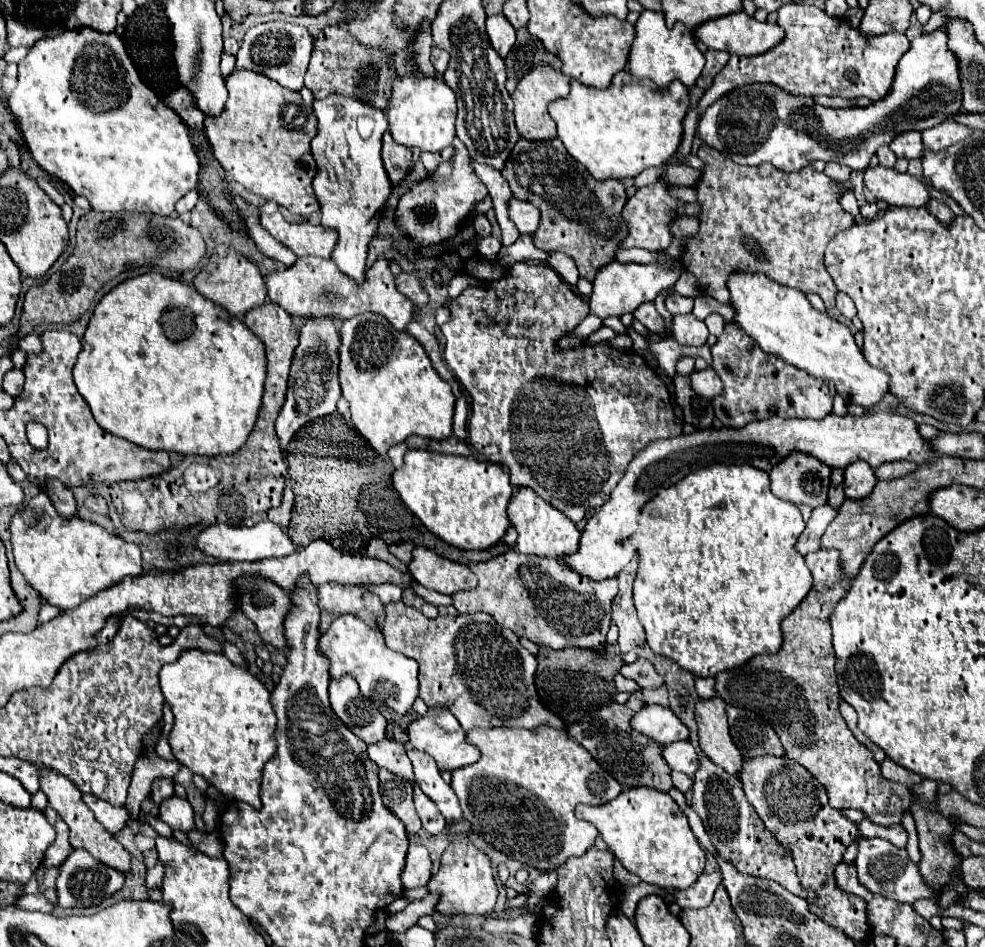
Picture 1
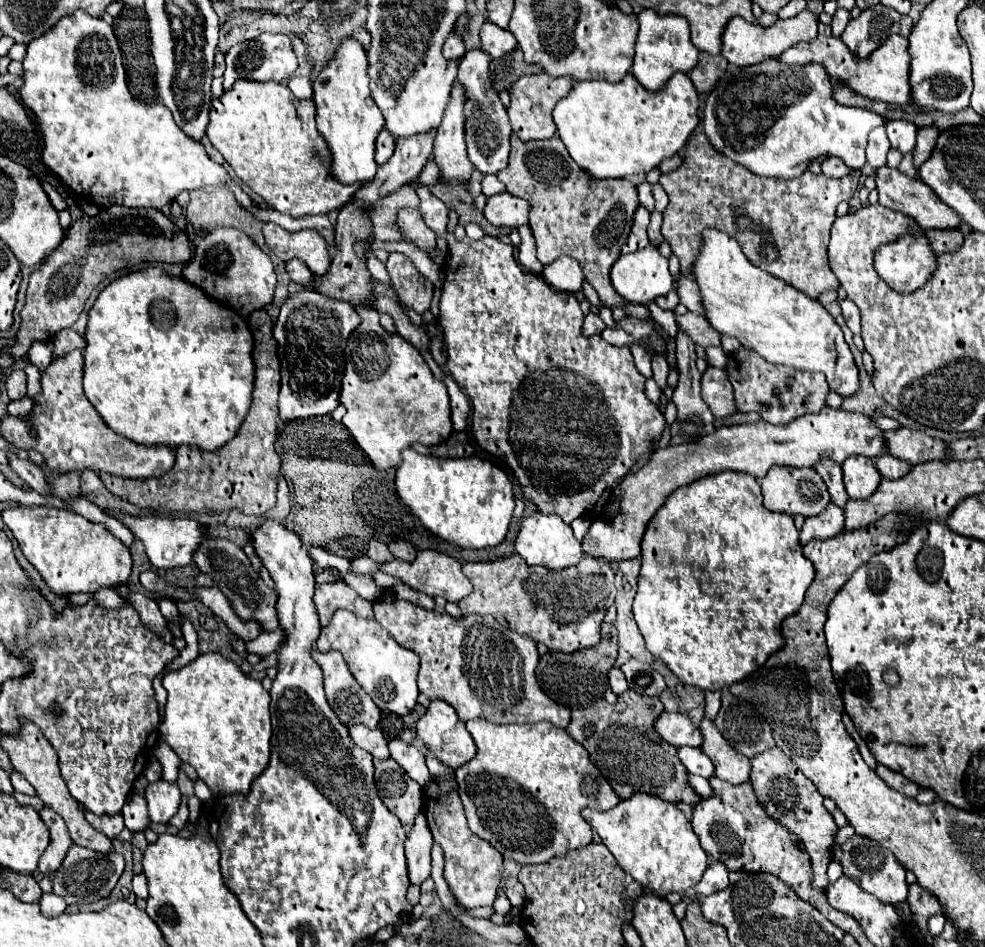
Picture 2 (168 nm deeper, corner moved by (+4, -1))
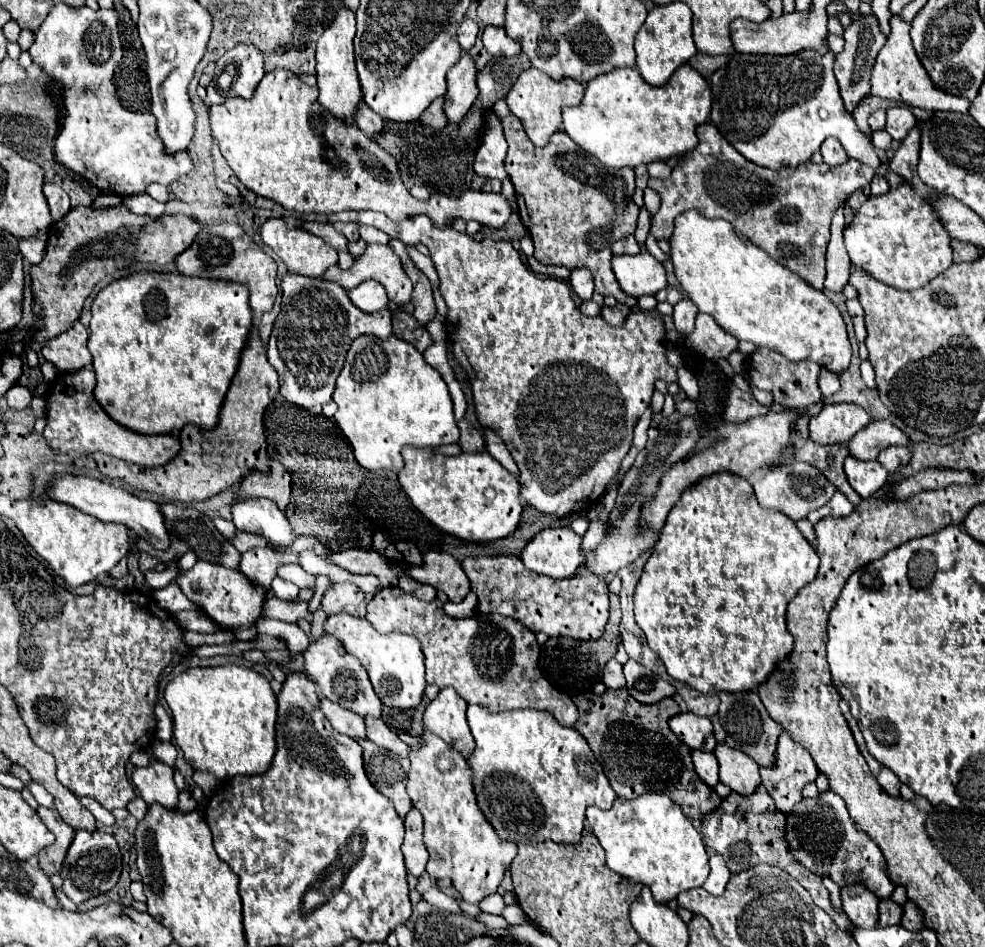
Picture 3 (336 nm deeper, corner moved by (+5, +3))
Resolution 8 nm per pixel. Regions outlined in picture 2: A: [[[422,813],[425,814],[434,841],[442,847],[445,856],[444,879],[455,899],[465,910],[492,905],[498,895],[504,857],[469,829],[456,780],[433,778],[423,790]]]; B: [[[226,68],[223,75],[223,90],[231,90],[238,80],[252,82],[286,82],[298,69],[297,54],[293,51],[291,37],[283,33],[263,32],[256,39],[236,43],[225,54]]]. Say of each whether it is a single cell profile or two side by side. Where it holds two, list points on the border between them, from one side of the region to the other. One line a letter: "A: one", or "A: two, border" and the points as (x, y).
A: one
B: one

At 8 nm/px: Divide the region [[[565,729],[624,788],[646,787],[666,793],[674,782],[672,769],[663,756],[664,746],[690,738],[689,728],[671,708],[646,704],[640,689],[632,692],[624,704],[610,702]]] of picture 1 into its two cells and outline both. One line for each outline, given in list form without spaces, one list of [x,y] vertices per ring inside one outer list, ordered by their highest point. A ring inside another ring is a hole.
[[[638,689],[632,692],[624,704],[610,702],[565,729],[568,735],[581,744],[603,770],[611,774],[624,788],[646,787],[669,793],[674,787],[674,782],[672,769],[663,756],[664,746],[635,730],[631,725],[632,718],[644,706],[646,706],[644,696]]]
[[[646,704],[631,720],[635,730],[662,746],[682,740],[689,741],[690,731],[669,707]]]

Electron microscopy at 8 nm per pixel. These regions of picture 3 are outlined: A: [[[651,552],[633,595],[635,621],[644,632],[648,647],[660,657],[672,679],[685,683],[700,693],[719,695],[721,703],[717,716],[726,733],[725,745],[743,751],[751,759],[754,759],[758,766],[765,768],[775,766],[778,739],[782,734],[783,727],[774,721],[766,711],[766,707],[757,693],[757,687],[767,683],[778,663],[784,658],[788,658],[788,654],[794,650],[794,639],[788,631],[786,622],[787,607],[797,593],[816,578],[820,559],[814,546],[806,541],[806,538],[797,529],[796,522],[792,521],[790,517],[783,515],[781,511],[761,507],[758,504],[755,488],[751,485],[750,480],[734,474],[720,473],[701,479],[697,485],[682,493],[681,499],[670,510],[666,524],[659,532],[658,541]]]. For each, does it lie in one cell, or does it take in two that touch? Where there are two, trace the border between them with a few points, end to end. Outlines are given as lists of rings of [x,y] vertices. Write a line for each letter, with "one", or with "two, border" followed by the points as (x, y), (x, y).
A: two, border (756, 690), (718, 691), (716, 693)

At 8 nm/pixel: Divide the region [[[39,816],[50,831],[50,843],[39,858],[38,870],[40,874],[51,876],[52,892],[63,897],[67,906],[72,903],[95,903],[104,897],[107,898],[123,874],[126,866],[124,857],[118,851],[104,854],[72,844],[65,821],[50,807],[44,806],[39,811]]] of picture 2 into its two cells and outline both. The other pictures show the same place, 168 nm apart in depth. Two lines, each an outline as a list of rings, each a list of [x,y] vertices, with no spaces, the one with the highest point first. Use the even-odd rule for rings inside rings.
[[[44,806],[39,811],[39,816],[41,816],[43,823],[47,825],[48,831],[50,831],[50,843],[45,848],[41,858],[39,858],[38,870],[40,874],[51,876],[52,873],[59,870],[69,848],[71,848],[72,840],[65,821],[53,809]]]
[[[71,845],[67,856],[58,871],[52,873],[52,892],[63,897],[66,905],[95,903],[104,897],[107,898],[119,882],[121,874],[125,869],[124,857],[118,851],[108,854],[92,851],[80,845]]]

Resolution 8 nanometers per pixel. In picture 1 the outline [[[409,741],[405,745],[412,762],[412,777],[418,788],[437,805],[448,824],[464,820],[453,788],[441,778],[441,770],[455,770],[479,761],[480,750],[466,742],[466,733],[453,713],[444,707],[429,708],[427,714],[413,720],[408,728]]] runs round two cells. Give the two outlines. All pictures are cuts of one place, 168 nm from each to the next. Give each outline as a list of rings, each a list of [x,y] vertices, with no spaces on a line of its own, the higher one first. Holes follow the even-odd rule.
[[[444,707],[429,708],[427,714],[413,720],[408,728],[410,745],[430,754],[441,770],[455,770],[479,761],[480,750],[466,742],[466,733],[461,724],[453,717],[453,713]]]
[[[408,741],[404,745],[412,762],[412,777],[417,787],[437,805],[448,824],[464,820],[455,791],[441,778],[435,759],[427,752],[414,748]]]

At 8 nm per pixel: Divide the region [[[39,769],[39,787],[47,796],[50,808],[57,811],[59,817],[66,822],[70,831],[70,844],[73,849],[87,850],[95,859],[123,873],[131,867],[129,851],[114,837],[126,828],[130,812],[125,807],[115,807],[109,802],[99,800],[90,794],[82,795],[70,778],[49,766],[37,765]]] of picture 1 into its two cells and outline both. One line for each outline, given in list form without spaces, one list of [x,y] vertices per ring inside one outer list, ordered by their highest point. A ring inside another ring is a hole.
[[[37,765],[37,768],[39,769],[39,787],[47,796],[49,807],[56,810],[59,817],[69,826],[71,847],[87,850],[95,859],[104,862],[107,866],[114,867],[123,873],[129,872],[131,867],[129,851],[115,837],[109,835],[103,825],[95,819],[91,809],[83,802],[82,792],[77,785],[49,766]]]
[[[90,794],[82,795],[82,799],[93,812],[95,819],[109,832],[109,835],[114,837],[126,828],[130,812],[125,807],[115,807],[109,802],[92,797]]]

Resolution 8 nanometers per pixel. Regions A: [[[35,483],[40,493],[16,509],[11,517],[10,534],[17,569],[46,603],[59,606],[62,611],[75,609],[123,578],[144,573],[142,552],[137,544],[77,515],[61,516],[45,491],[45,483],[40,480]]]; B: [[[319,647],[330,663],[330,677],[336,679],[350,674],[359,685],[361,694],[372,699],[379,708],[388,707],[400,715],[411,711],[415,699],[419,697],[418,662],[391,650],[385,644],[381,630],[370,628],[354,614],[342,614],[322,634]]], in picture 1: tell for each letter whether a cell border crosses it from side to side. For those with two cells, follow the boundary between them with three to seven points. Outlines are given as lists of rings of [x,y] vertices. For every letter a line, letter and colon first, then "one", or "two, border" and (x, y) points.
A: one
B: one

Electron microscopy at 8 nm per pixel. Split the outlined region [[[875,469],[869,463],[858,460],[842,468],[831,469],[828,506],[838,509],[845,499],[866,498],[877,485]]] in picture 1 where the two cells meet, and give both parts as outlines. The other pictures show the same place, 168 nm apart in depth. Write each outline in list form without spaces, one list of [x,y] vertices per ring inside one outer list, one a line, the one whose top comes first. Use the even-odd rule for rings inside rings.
[[[858,460],[844,469],[844,492],[846,499],[866,498],[877,485],[875,469],[869,463]]]
[[[833,468],[830,475],[830,488],[828,490],[828,506],[838,509],[845,501],[844,469]]]

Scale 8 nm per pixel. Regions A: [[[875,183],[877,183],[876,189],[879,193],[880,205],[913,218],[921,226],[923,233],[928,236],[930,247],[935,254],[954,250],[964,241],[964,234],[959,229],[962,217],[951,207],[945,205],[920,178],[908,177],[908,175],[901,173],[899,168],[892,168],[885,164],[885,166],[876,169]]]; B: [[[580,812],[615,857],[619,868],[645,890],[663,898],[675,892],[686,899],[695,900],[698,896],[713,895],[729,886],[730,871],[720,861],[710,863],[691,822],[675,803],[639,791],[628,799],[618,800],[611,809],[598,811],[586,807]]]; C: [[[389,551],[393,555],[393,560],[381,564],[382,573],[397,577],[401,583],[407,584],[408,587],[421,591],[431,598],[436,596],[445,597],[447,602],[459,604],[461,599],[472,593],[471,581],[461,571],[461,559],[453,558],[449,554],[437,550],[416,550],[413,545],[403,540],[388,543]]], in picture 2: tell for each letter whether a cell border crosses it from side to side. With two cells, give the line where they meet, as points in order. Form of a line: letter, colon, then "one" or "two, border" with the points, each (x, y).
A: two, border (958, 228), (926, 228), (923, 231)
B: two, border (709, 862), (698, 882), (682, 894)
C: two, border (418, 550), (415, 557), (410, 561), (394, 558)

